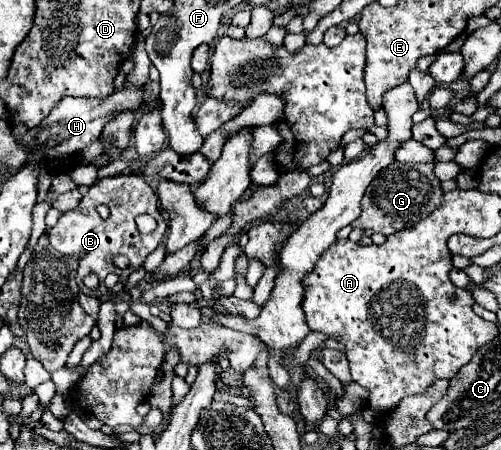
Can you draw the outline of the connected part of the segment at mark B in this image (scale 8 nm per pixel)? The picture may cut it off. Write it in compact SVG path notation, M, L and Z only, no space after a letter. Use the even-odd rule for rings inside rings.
M129 172L129 174L115 174L115 176L107 176L107 178L101 178L97 180L89 190L85 190L83 194L83 200L79 204L79 208L71 210L71 212L65 212L57 226L53 226L47 234L49 234L49 242L51 246L61 252L63 256L75 256L79 260L79 268L77 268L77 284L81 288L83 294L89 294L89 296L95 296L95 298L101 298L101 296L111 296L111 294L119 294L125 284L127 284L127 278L131 272L135 272L143 262L145 258L161 244L163 236L165 236L165 230L167 230L167 224L159 212L159 198L157 194L153 192L153 188L145 182L143 174L137 174L137 172ZM99 204L105 204L109 208L109 218L103 220L97 212L97 206ZM139 214L151 214L155 220L157 220L157 228L143 236L139 230L137 230L137 224L135 224L135 218ZM117 254L123 254L129 258L129 268L127 270L119 270L115 264L113 264L113 258ZM87 274L97 274L99 276L99 288L97 290L89 290L85 284L83 284L83 278ZM107 274L117 274L119 276L119 282L117 286L113 288L107 288L103 284L105 276Z

